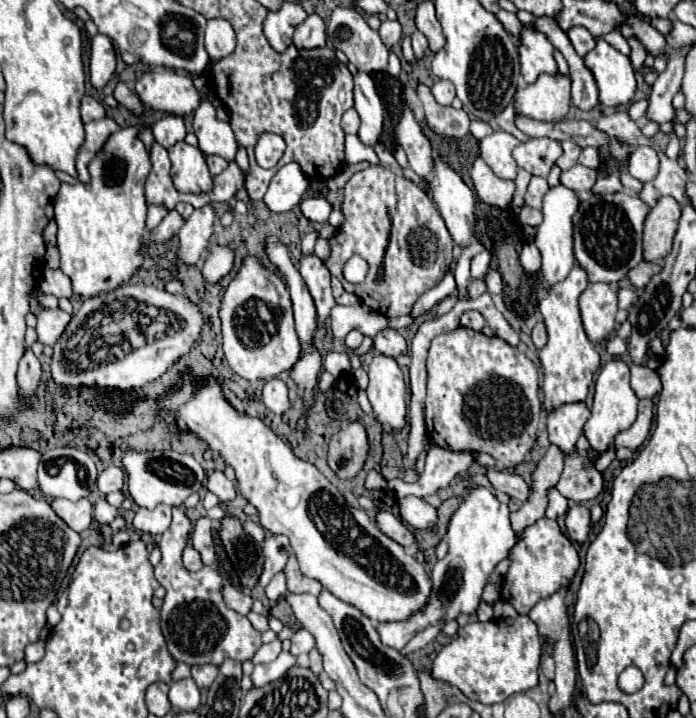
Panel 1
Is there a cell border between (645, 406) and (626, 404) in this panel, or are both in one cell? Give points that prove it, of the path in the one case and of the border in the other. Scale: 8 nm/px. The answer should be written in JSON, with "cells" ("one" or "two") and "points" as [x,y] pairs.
{"cells":"two","points":[[613,444],[614,437],[616,437],[616,435],[619,435],[622,431],[627,431],[634,424],[634,421],[636,421],[639,400]]}

